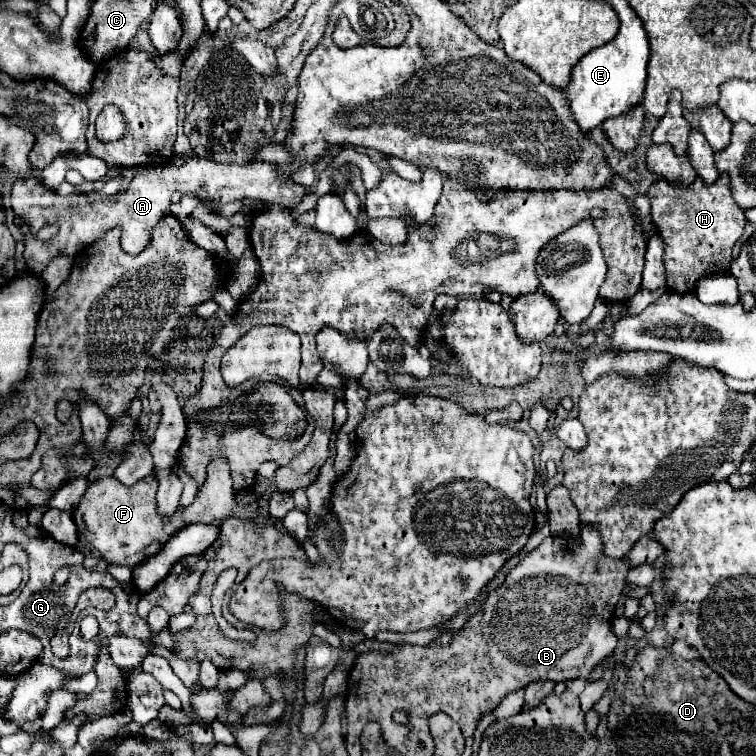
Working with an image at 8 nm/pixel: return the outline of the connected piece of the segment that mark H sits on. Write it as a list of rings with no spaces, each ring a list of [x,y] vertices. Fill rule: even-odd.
[[[721,174],[711,186],[703,184],[699,178],[689,186],[673,186],[659,180],[645,194],[651,198],[653,224],[665,240],[665,276],[671,292],[693,292],[695,282],[703,276],[729,272],[731,248],[743,234],[747,222],[745,212],[737,208],[731,196],[729,176]]]

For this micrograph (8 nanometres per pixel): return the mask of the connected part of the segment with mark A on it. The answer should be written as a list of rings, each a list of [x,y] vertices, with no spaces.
[[[187,158],[185,166],[173,168],[171,164],[157,164],[157,166],[141,166],[137,168],[137,176],[133,178],[129,190],[121,196],[107,196],[103,202],[83,202],[75,204],[57,192],[45,190],[37,178],[27,178],[21,182],[13,184],[13,194],[11,194],[11,206],[15,214],[37,234],[45,226],[53,226],[55,238],[41,240],[37,236],[25,236],[25,264],[33,272],[43,272],[43,268],[53,260],[53,256],[67,254],[75,256],[81,252],[85,246],[93,244],[99,240],[99,236],[105,230],[111,228],[121,228],[123,236],[123,250],[127,254],[139,254],[149,240],[153,238],[153,226],[169,212],[171,206],[171,194],[173,192],[193,192],[201,198],[201,202],[209,204],[229,204],[229,202],[239,202],[243,198],[249,200],[261,200],[267,204],[279,204],[283,208],[295,208],[301,198],[309,192],[307,188],[301,188],[293,182],[283,182],[281,178],[275,176],[277,170],[275,166],[269,166],[263,172],[263,164],[253,162],[253,164],[217,164],[213,160],[205,158]]]

